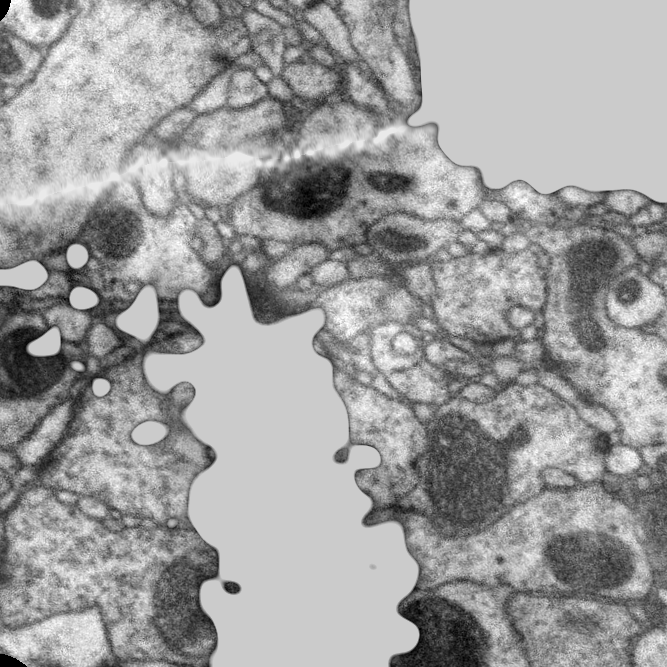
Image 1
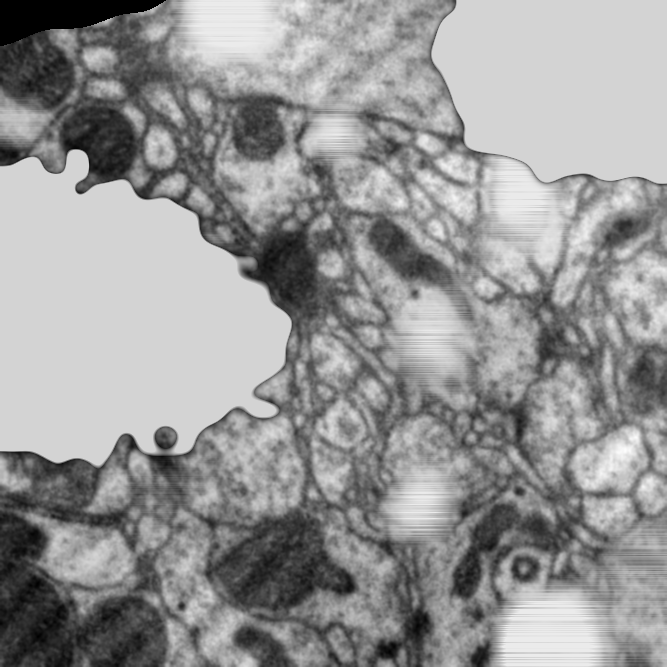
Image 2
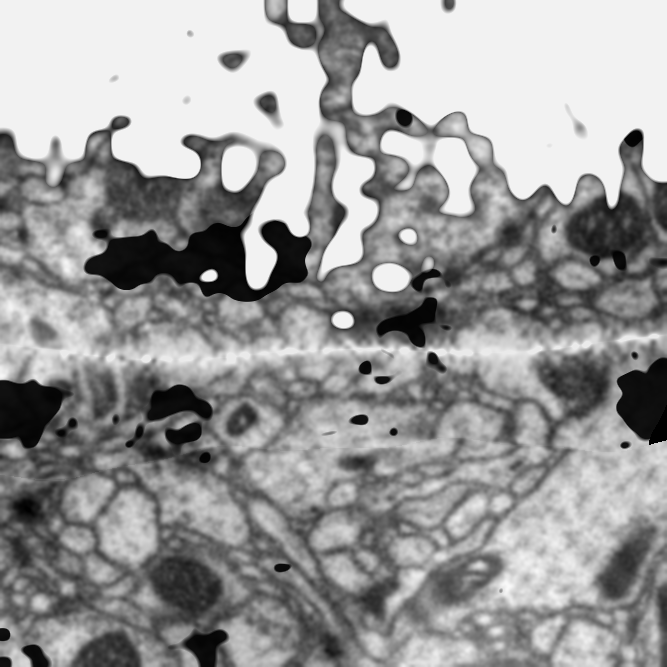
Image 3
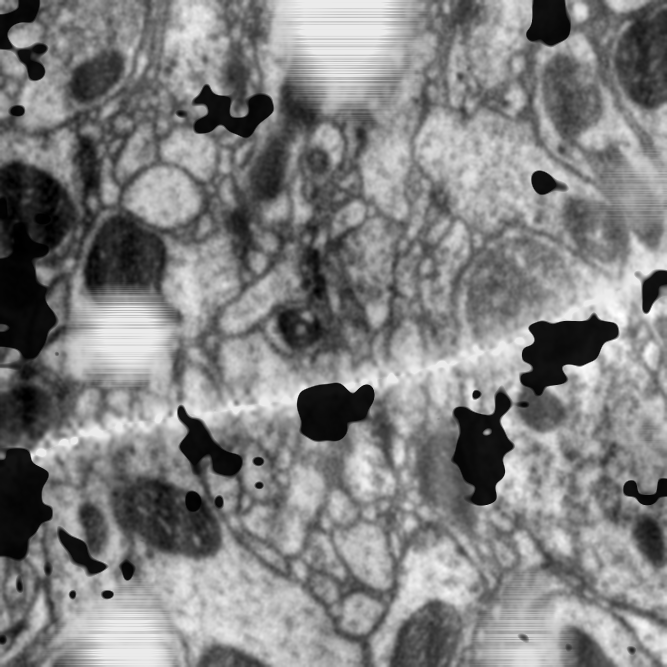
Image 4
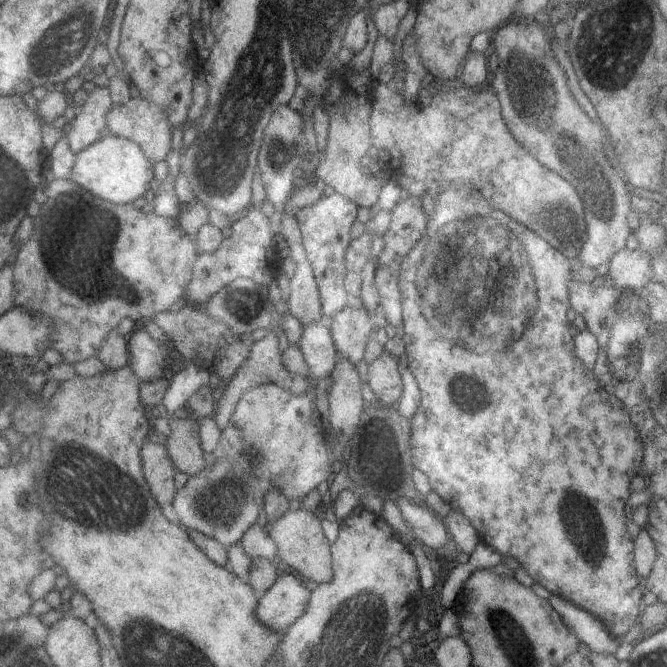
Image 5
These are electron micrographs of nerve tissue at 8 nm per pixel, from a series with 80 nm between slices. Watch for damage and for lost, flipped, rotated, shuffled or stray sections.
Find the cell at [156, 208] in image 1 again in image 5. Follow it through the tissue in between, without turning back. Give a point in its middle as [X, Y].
[287, 600]

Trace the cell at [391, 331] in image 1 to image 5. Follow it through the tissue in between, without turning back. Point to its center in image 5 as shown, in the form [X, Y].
[350, 328]

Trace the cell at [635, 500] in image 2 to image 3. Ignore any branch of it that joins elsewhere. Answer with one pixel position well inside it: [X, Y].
[77, 537]

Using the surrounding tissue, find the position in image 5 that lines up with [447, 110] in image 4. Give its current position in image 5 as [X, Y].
[405, 89]

